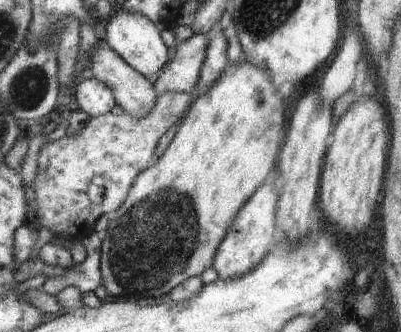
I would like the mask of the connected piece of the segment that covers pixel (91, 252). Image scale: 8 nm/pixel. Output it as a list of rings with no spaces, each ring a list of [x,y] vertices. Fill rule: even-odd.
[[[94,231],[81,239],[86,258],[81,265],[74,264],[65,277],[65,285],[77,287],[80,292],[94,292],[102,285],[100,272],[100,249],[102,234]]]

